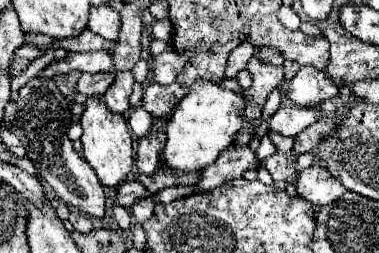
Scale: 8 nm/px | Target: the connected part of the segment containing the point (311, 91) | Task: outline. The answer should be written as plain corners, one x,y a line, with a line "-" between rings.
308,64
302,66
292,80
286,82
286,96
298,106
312,106
320,100
338,96
338,88
326,72

